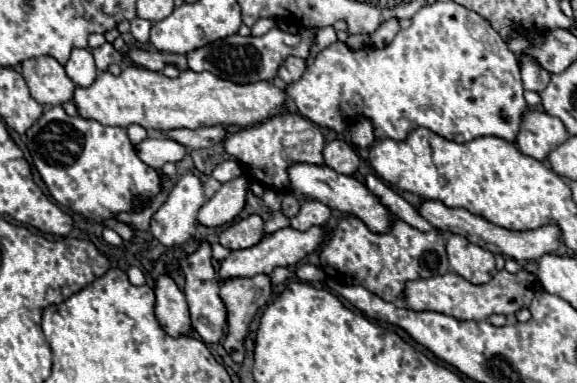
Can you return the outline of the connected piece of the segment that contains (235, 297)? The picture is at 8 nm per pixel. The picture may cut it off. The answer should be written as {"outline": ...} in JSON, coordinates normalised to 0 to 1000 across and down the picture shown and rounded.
{"outline":[[[464,718],[395,728],[381,744],[381,775],[395,812],[395,869],[388,911],[409,948],[423,943],[423,880],[444,812],[454,807],[471,770],[471,739]]]}

